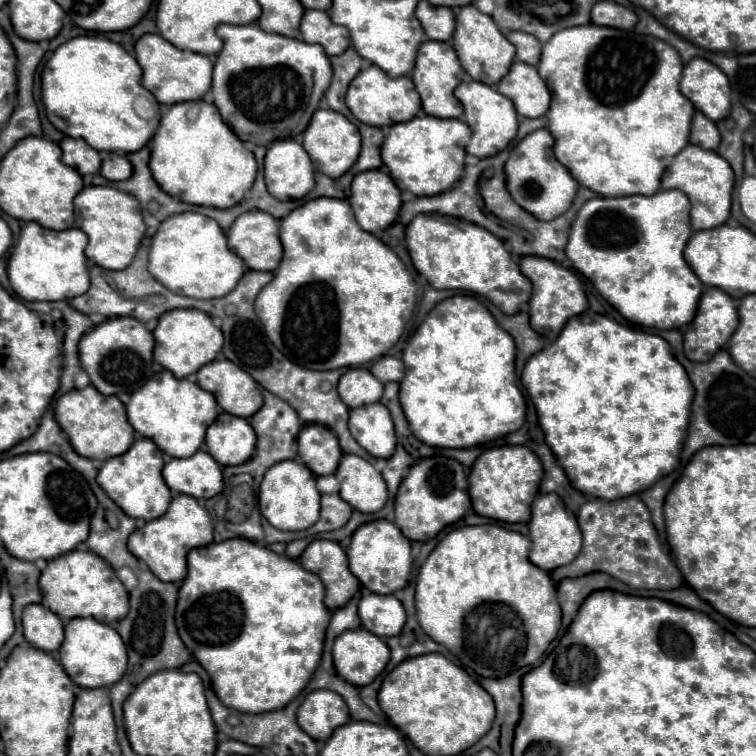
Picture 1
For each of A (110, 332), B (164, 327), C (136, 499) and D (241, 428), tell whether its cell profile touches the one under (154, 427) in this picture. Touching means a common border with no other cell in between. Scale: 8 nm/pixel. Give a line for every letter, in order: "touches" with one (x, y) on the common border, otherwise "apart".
A: touches (143, 384)
B: touches (174, 374)
C: touches (156, 445)
D: touches (208, 427)

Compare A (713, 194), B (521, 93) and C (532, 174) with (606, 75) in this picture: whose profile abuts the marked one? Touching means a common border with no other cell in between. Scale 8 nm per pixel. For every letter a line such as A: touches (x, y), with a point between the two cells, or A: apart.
A: touches (668, 165)
B: touches (547, 87)
C: touches (558, 159)

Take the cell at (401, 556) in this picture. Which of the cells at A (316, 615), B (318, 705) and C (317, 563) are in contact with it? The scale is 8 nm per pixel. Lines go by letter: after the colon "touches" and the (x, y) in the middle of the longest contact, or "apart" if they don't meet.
A: apart
B: apart
C: touches (350, 569)

